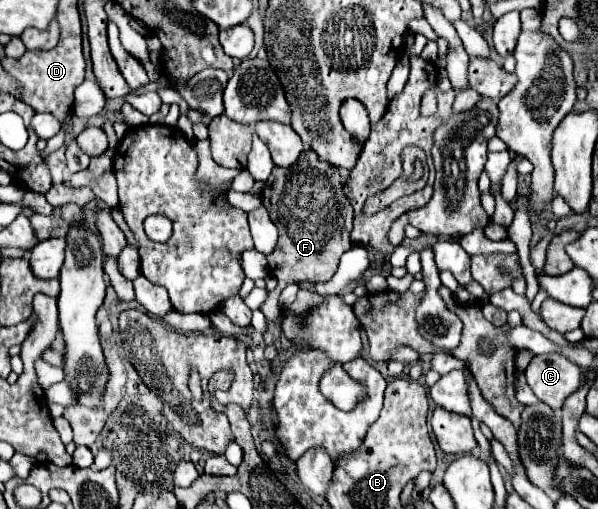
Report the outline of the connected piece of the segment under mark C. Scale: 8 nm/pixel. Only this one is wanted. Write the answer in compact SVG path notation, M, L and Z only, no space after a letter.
M540 354L528 364L526 380L542 402L550 408L562 408L564 400L582 382L581 369L560 354Z

